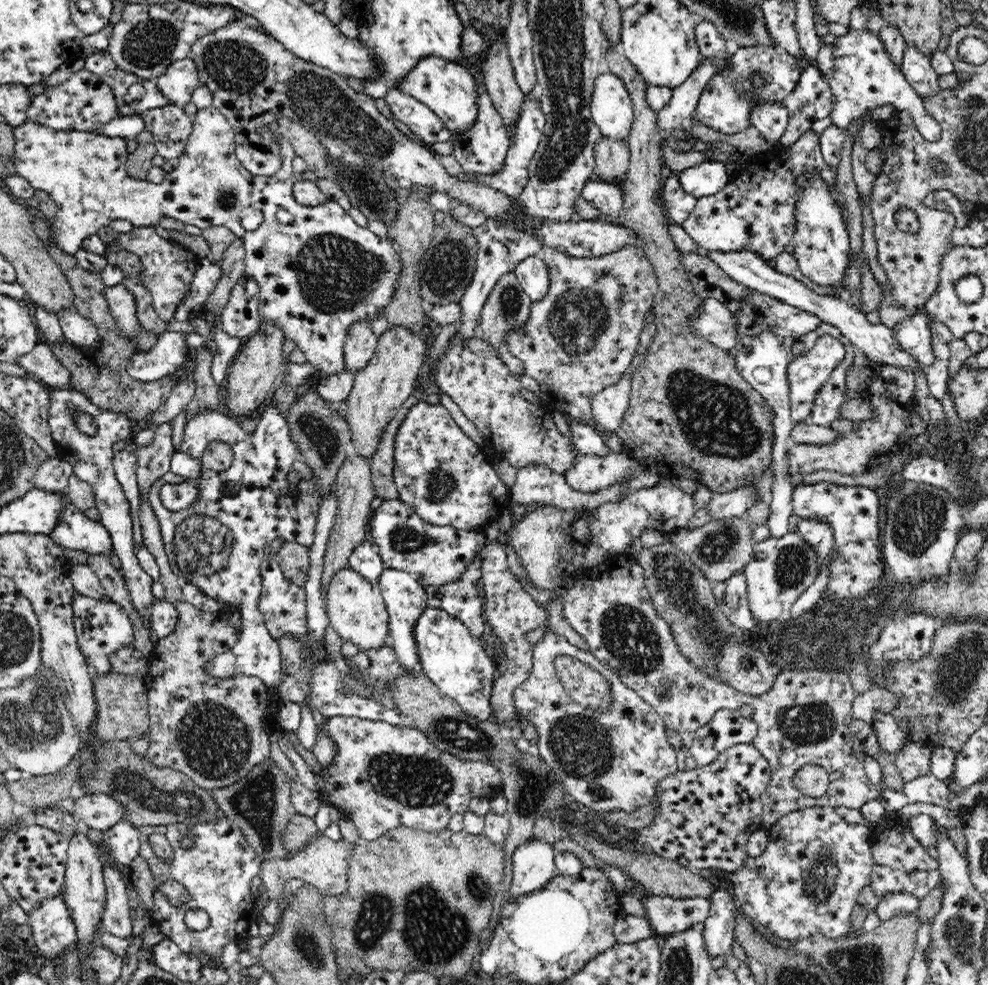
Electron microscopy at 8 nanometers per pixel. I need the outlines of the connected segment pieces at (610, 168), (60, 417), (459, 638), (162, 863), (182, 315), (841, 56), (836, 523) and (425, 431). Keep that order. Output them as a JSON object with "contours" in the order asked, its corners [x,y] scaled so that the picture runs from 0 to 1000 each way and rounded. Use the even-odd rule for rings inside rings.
{"contours":[[[[608,138],[601,147],[601,162],[607,184],[627,186],[637,169],[638,153],[635,143],[621,143]]],[[[70,393],[55,394],[50,400],[49,432],[55,449],[58,451],[59,462],[73,472],[74,481],[80,486],[93,492],[95,503],[97,503],[97,517],[101,521],[101,530],[108,536],[114,550],[114,558],[122,571],[122,581],[126,586],[128,597],[132,601],[133,610],[137,619],[142,623],[146,636],[150,639],[151,648],[154,654],[161,650],[156,639],[152,639],[152,617],[157,606],[154,604],[155,587],[143,576],[136,560],[135,530],[133,527],[133,514],[124,498],[123,492],[118,487],[116,475],[114,474],[114,451],[119,448],[132,446],[133,434],[132,425],[124,420],[111,416],[103,416],[98,409],[91,408],[91,405]],[[86,418],[92,420],[98,428],[97,441],[93,443],[83,440],[77,434],[73,419]]],[[[431,616],[418,635],[428,684],[475,726],[485,731],[498,731],[501,677],[495,667],[495,658],[488,655],[486,647],[478,645],[464,627],[441,616]]],[[[223,828],[219,835],[209,835],[200,839],[190,839],[184,836],[161,838],[161,839],[146,839],[142,840],[141,844],[143,860],[141,861],[142,871],[148,874],[148,877],[152,880],[156,895],[158,897],[166,897],[168,893],[177,893],[186,899],[190,905],[190,916],[184,918],[182,922],[177,922],[171,918],[171,914],[162,906],[159,902],[155,908],[155,921],[152,925],[152,934],[170,951],[184,966],[194,968],[200,971],[203,977],[209,973],[209,970],[213,973],[217,973],[217,979],[214,979],[215,983],[220,983],[221,977],[226,971],[227,960],[233,958],[233,956],[243,956],[250,948],[251,942],[255,940],[256,936],[259,936],[263,929],[263,925],[259,922],[258,914],[255,912],[255,906],[253,905],[253,895],[255,891],[261,888],[263,883],[263,877],[266,875],[264,869],[253,859],[253,856],[249,853],[246,845],[239,840],[230,829]],[[154,847],[166,847],[170,852],[172,859],[174,859],[175,870],[168,874],[168,872],[160,871],[160,868],[154,862],[150,851]],[[186,853],[194,853],[192,859],[186,859],[184,855]],[[190,924],[209,924],[213,931],[212,940],[204,946],[196,946],[186,937],[186,930]]],[[[211,260],[203,261],[196,286],[191,292],[190,302],[179,313],[179,317],[175,321],[176,325],[180,327],[193,325],[196,320],[196,313],[210,305],[223,284],[225,284],[225,268],[215,267]]],[[[860,29],[854,37],[842,35],[830,37],[828,57],[823,63],[832,77],[841,87],[841,126],[848,130],[858,130],[860,123],[896,106],[905,107],[906,112],[918,112],[923,118],[927,130],[939,144],[947,144],[953,138],[952,128],[938,115],[934,102],[925,93],[917,81],[912,68],[903,64],[890,34],[881,34],[879,29]]],[[[830,489],[829,491],[810,491],[803,495],[803,504],[801,508],[802,522],[805,522],[808,528],[820,528],[836,529],[836,532],[841,534],[841,538],[844,541],[844,557],[845,563],[840,566],[840,589],[836,591],[838,599],[834,601],[834,609],[838,611],[846,611],[846,609],[872,609],[877,603],[881,603],[885,597],[889,597],[889,593],[893,591],[893,585],[895,585],[895,569],[893,568],[893,550],[891,550],[891,536],[889,536],[889,518],[891,518],[891,508],[887,504],[885,496],[877,493],[849,493],[846,491],[840,491],[840,489]]],[[[427,405],[413,416],[400,443],[399,467],[399,492],[403,496],[404,507],[439,534],[460,534],[464,538],[490,541],[492,535],[506,524],[507,518],[516,518],[515,495],[504,484],[502,473],[464,432],[447,408],[437,411]]]]}

